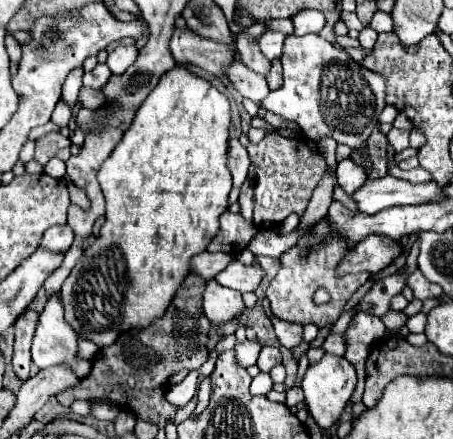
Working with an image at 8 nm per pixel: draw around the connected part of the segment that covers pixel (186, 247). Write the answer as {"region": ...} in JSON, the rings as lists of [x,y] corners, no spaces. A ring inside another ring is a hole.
{"region":[[[172,68],[170,72],[166,72],[160,78],[158,86],[142,102],[120,144],[98,170],[98,182],[106,198],[106,222],[102,224],[94,244],[84,250],[84,258],[90,258],[90,254],[98,254],[98,250],[104,250],[106,246],[118,246],[118,250],[122,250],[128,276],[128,290],[122,302],[122,324],[108,328],[100,326],[102,314],[94,314],[92,298],[78,298],[80,292],[76,292],[76,312],[86,328],[90,328],[92,332],[108,330],[108,334],[114,336],[116,328],[116,334],[126,330],[144,330],[164,316],[176,290],[190,274],[192,256],[206,250],[206,246],[218,234],[218,218],[228,210],[228,192],[232,188],[230,170],[226,166],[228,128],[228,100],[210,82],[190,74],[184,68]]]}

